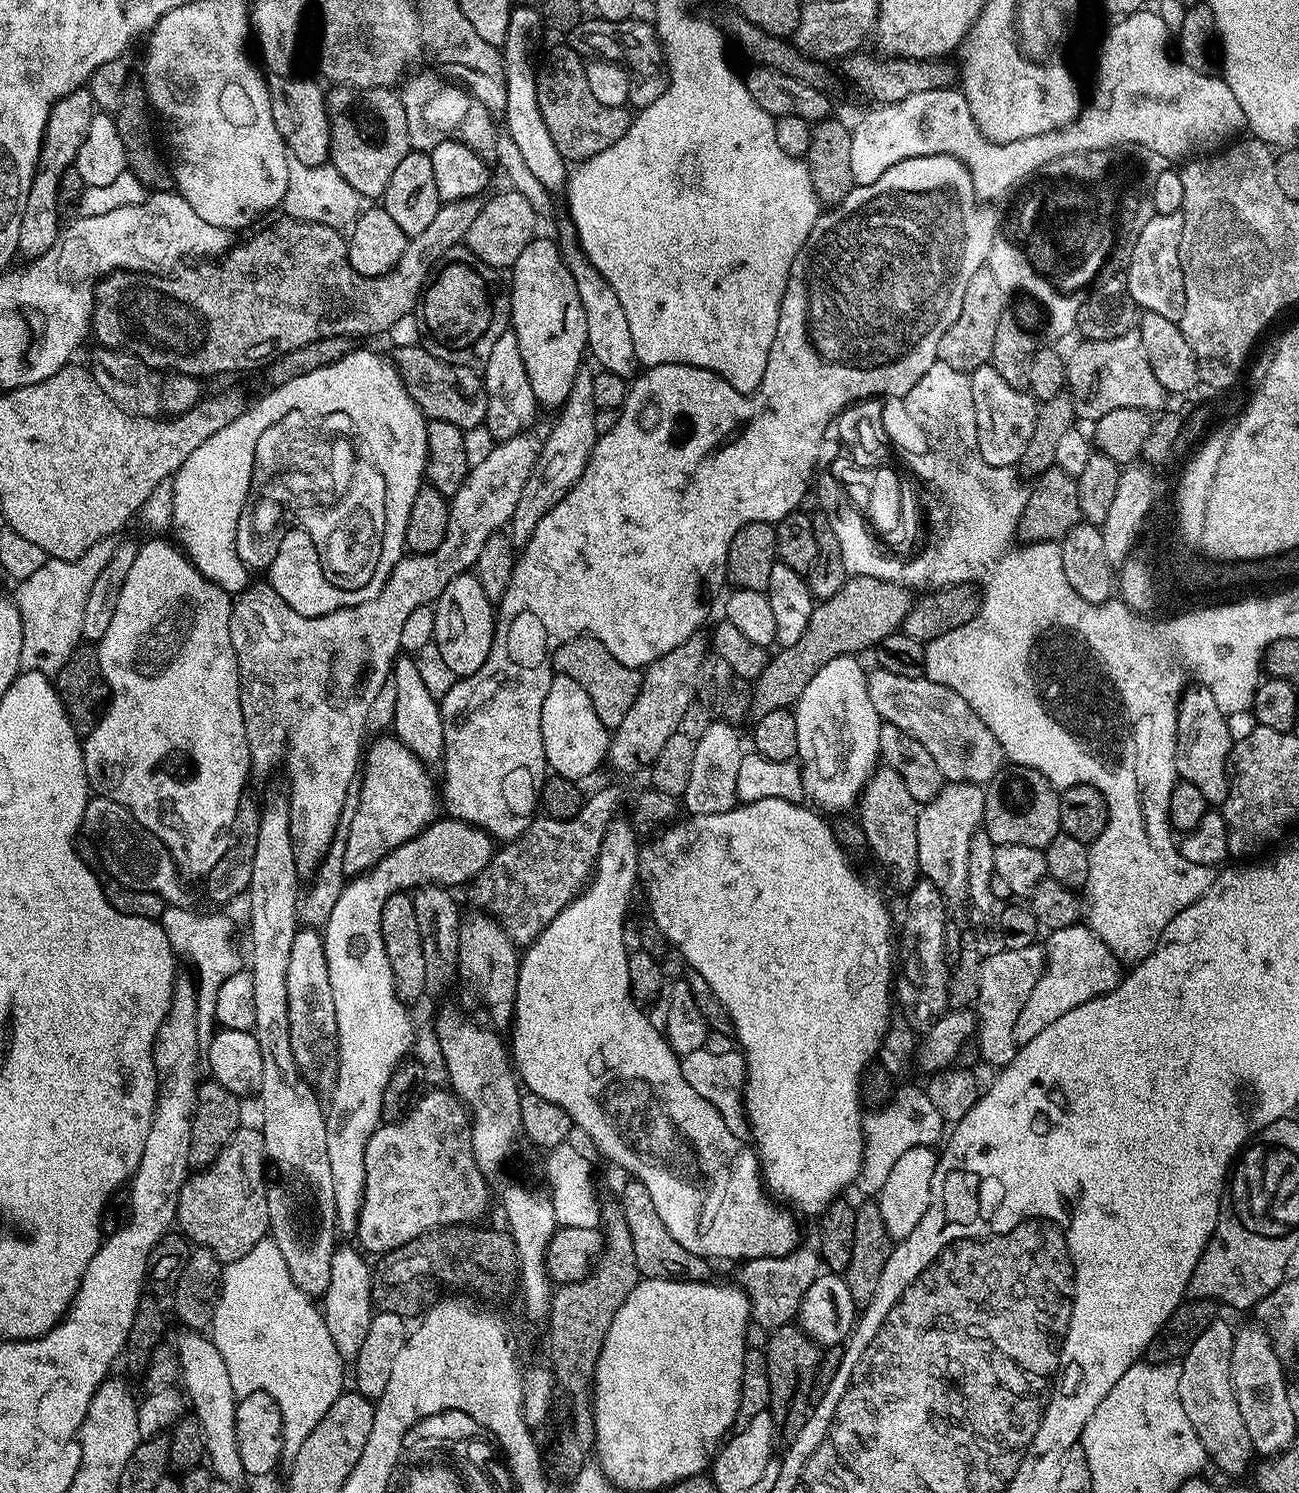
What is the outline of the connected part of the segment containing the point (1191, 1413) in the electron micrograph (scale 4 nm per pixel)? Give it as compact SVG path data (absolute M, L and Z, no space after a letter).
M1222 1318L1210 1322L1209 1328L1182 1357L1178 1398L1182 1398L1182 1410L1186 1410L1186 1418L1190 1418L1190 1426L1194 1426L1211 1463L1216 1463L1228 1476L1240 1476L1248 1467L1248 1471L1253 1467L1254 1453L1250 1433L1246 1431L1246 1422L1242 1422L1242 1410L1238 1410L1238 1398L1234 1394L1233 1335L1233 1325L1228 1325Z

